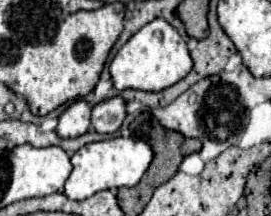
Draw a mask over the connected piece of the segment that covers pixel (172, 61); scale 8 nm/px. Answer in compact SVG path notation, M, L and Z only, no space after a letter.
M154 19L146 23L128 43L116 53L110 63L112 83L118 91L124 89L142 89L142 91L162 91L178 83L192 69L192 59L188 47L180 33L164 19Z

